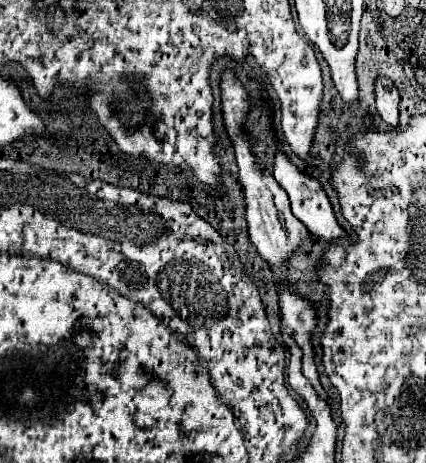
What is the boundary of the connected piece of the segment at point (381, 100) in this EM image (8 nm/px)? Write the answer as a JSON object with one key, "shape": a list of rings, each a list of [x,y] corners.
{"shape":[[[378,78],[376,80],[376,110],[382,116],[382,120],[392,128],[398,128],[398,118],[400,118],[398,104],[400,104],[400,94],[396,86],[388,78]]]}

